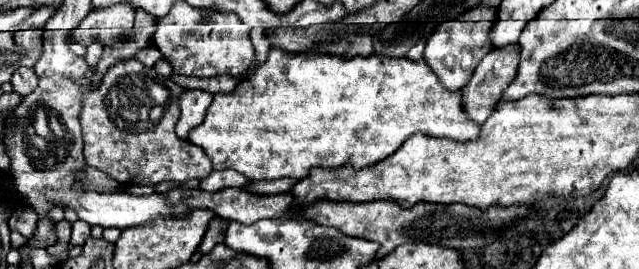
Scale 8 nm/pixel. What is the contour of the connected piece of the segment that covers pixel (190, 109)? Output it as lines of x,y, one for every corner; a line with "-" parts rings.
185,90
181,94
181,118
175,128
179,138
187,140
187,134
203,122
211,102
213,102
213,94
203,90

